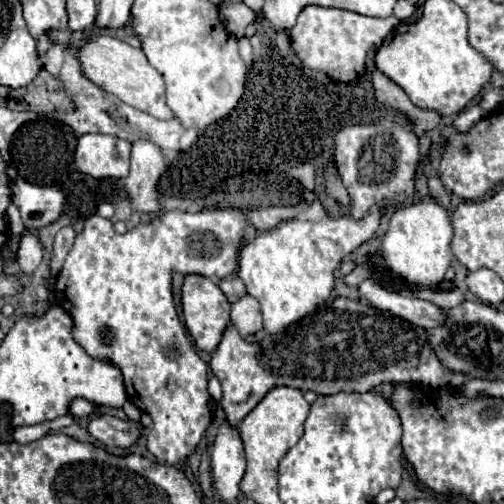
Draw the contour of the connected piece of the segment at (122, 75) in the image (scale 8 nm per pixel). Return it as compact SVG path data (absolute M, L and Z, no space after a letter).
M104 35L104 37L96 37L90 43L86 43L80 49L80 61L84 67L84 73L88 79L92 79L96 85L100 85L102 89L114 93L116 97L120 97L124 103L150 113L158 119L172 119L172 111L166 105L166 97L164 97L164 79L162 75L148 63L146 55L142 49L130 47L124 41L118 41L116 37Z

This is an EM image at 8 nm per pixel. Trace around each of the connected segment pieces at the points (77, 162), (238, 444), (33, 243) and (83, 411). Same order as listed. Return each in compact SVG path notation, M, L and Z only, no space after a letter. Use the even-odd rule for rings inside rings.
M88 133L76 141L73 163L79 172L100 177L126 177L132 143L114 135Z
M224 421L218 427L214 445L212 445L212 471L214 471L214 479L216 479L216 487L218 493L222 495L222 499L226 503L236 503L240 499L240 487L238 483L242 481L246 469L246 461L244 461L244 447L242 447L242 439L240 439L240 431L238 427L232 427L228 421Z
M24 231L22 241L20 241L20 249L18 249L18 263L24 275L32 275L34 269L40 265L42 261L42 243L40 237Z
M76 399L76 401L72 403L72 411L74 411L74 417L82 419L82 417L94 415L94 413L96 413L96 405L90 403L90 401L86 401L86 399Z

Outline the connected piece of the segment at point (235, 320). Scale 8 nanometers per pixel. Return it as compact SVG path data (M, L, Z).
M244 295L240 301L232 305L232 325L238 329L242 337L248 337L262 329L262 313L254 297Z

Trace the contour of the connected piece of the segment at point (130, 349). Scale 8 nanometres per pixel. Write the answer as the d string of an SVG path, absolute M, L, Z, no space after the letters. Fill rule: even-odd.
M216 209L198 213L170 211L152 219L150 223L126 231L124 235L114 231L110 219L90 215L84 221L82 233L76 235L66 263L56 277L54 293L58 303L74 319L74 339L90 357L112 361L116 367L120 367L126 391L130 391L130 401L152 417L154 429L148 435L148 451L160 463L174 465L188 457L210 425L210 395L206 391L208 365L192 349L192 343L186 337L186 329L178 319L170 273L198 273L204 277L214 275L218 281L232 275L238 267L238 249L244 245L248 229L250 223L246 221L246 213L242 209ZM104 329L112 333L110 343L102 341Z

